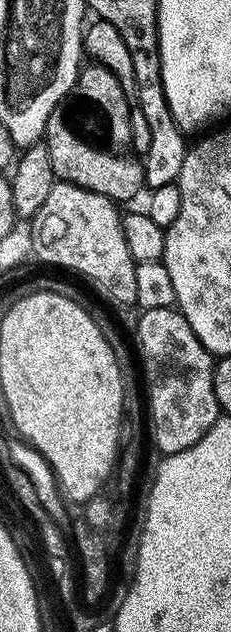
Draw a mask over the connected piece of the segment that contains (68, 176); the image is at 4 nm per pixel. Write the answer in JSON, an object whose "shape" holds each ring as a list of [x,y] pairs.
{"shape":[[[64,107],[51,110],[47,118],[43,143],[47,154],[51,154],[51,170],[58,181],[74,184],[80,188],[91,190],[95,194],[103,194],[114,202],[133,200],[137,196],[137,188],[144,189],[145,166],[142,161],[132,160],[129,154],[118,154],[112,150],[96,148],[88,144],[79,133],[73,129]]]}

